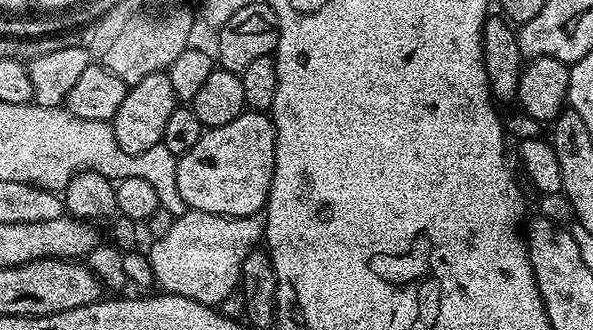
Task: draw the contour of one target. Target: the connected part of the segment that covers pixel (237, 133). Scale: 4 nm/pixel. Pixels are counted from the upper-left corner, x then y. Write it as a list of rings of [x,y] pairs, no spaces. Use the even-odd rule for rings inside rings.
[[[245,111],[238,119],[222,123],[222,127],[205,129],[204,134],[177,160],[178,191],[186,199],[189,209],[216,213],[219,217],[255,217],[267,206],[270,183],[274,179],[274,147],[276,128],[268,113]]]

